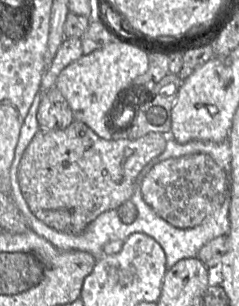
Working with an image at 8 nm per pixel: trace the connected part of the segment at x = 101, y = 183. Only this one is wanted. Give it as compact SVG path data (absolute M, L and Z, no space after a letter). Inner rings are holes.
M77 120L63 130L39 129L18 166L20 190L37 219L59 232L78 235L100 214L130 200L138 174L165 146L160 133L135 140L105 140Z

